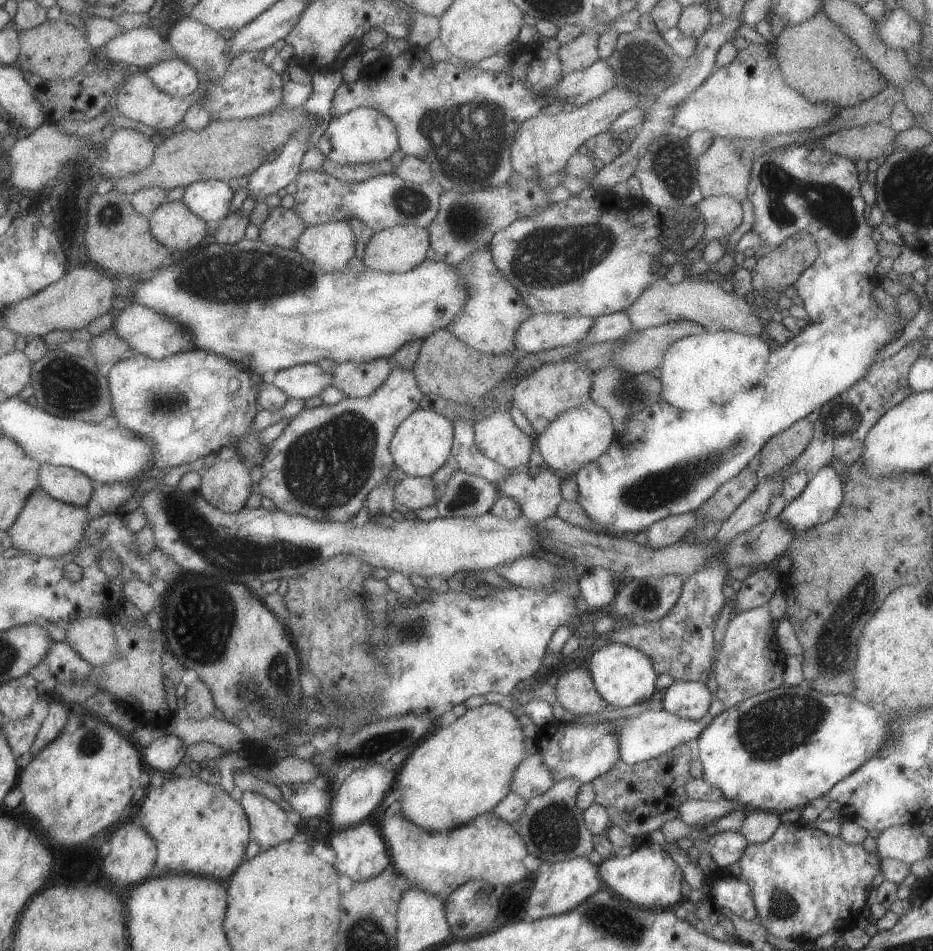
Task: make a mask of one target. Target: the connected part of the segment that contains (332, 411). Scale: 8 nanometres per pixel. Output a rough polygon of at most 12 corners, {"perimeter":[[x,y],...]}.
{"perimeter":[[394,366],[371,396],[305,408],[261,496],[349,523],[405,473],[392,440],[425,394]]}

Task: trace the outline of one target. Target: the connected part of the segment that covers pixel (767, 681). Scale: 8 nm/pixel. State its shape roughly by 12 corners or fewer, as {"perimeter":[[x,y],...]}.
{"perimeter":[[767,604],[732,614],[714,663],[729,708],[784,682]]}

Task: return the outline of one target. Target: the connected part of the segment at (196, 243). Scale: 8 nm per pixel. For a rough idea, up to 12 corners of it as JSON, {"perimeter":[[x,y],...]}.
{"perimeter":[[182,199],[150,218],[157,240],[177,254],[209,241],[210,224]]}

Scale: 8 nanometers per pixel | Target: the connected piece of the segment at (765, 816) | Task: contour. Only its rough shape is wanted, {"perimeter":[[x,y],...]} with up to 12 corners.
{"perimeter":[[748,809],[738,831],[748,843],[769,840],[778,813]]}

